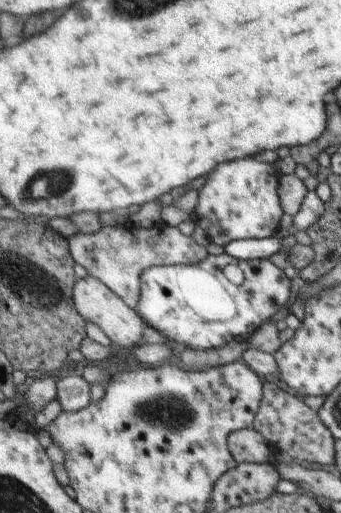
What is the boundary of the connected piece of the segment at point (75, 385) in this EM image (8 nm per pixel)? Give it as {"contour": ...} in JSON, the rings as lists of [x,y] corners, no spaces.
{"contour":[[[83,376],[62,377],[58,385],[58,401],[63,411],[76,413],[87,409],[92,404],[92,385]]]}

